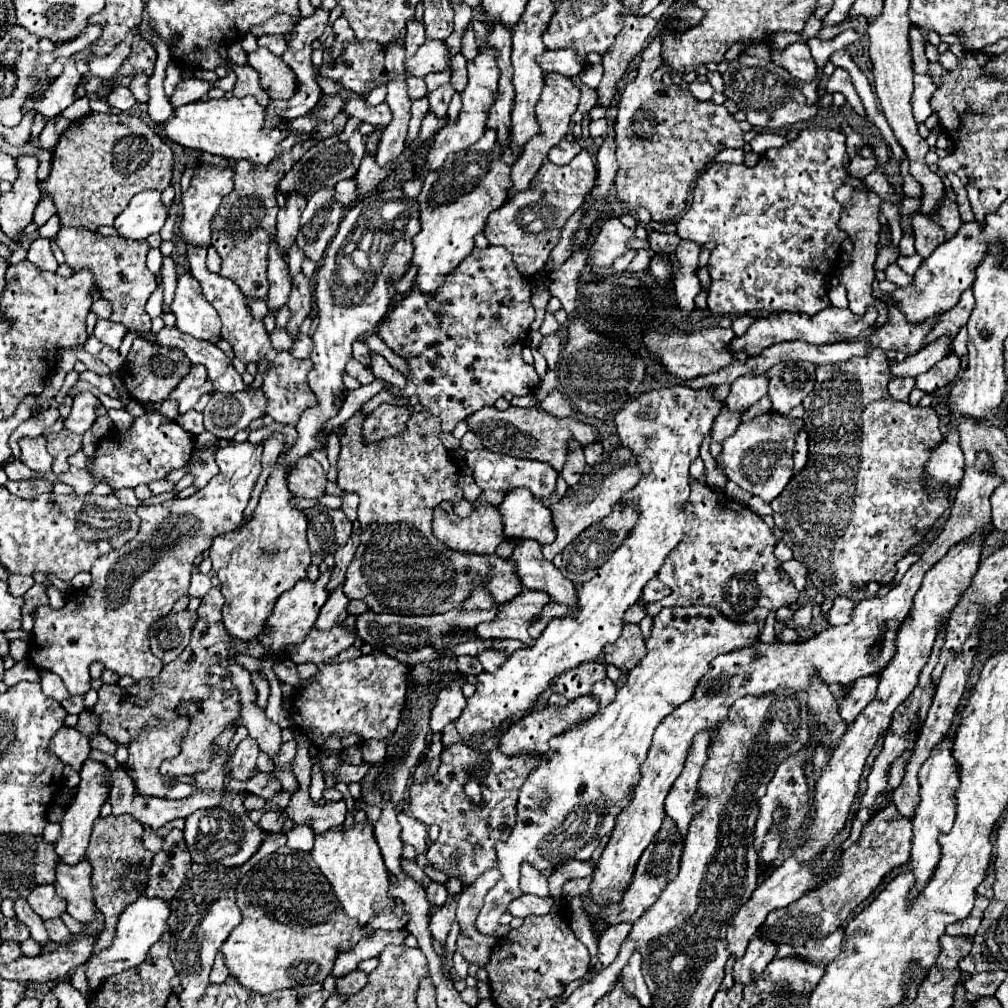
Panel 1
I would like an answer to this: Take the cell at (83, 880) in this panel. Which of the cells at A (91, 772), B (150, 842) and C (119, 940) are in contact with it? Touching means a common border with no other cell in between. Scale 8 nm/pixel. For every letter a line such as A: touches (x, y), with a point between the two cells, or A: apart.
A: touches (70, 864)
B: apart
C: apart

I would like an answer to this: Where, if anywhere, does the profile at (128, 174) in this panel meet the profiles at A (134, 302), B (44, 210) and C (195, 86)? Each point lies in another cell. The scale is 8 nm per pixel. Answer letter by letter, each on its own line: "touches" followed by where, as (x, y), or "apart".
A: touches (80, 228)
B: touches (50, 200)
C: apart

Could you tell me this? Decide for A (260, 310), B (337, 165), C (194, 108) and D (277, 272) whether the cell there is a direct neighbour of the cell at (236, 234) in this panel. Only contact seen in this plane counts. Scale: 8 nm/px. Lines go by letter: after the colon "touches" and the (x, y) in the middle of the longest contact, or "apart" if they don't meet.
A: touches (258, 298)
B: touches (307, 151)
C: touches (279, 150)
D: touches (266, 268)

